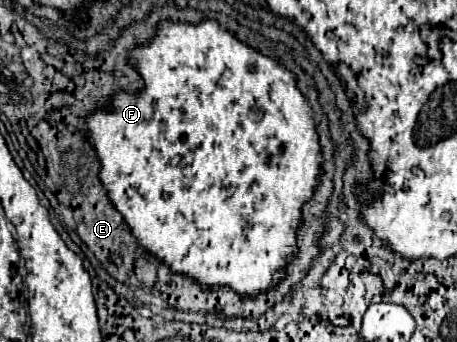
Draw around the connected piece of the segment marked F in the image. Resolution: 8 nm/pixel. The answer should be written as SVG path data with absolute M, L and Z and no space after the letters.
M207 18L207 20L201 20L201 24L161 20L161 22L157 24L157 34L155 34L149 42L139 44L139 46L135 46L135 48L129 50L129 66L141 76L143 88L141 88L139 92L129 92L127 88L117 90L113 96L107 98L105 108L93 110L93 112L89 112L89 114L85 116L85 124L87 124L87 142L93 146L97 158L99 158L99 164L101 164L99 180L101 180L103 188L107 190L107 196L109 196L113 208L123 216L125 224L129 226L129 230L131 230L133 238L137 240L139 248L143 248L147 254L155 256L155 258L161 260L165 266L169 266L173 274L183 274L183 276L195 280L197 284L201 284L201 286L205 286L205 288L215 288L215 286L219 286L219 288L231 288L231 290L233 290L235 294L239 294L241 298L255 298L255 296L261 294L261 292L269 292L269 290L277 288L279 282L287 278L287 270L285 270L285 268L287 268L287 258L289 258L291 254L295 254L295 250L297 250L297 232L301 230L301 226L303 226L303 222L305 222L305 218L303 218L303 208L305 208L305 206L309 204L309 200L313 198L315 188L321 184L319 176L323 174L323 152L321 152L321 142L319 142L319 132L317 132L317 124L319 124L319 122L315 120L315 114L313 114L311 104L307 102L305 94L297 88L297 76L295 76L287 66L283 66L279 60L273 60L273 58L265 56L261 50L257 50L257 48L253 48L253 46L241 42L231 30L227 30L225 26L221 26L219 20L209 20L209 18Z

